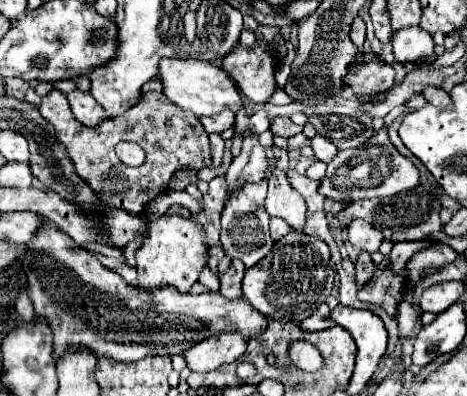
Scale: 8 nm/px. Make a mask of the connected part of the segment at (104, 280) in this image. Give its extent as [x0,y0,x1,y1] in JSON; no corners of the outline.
[22,221,268,363]

